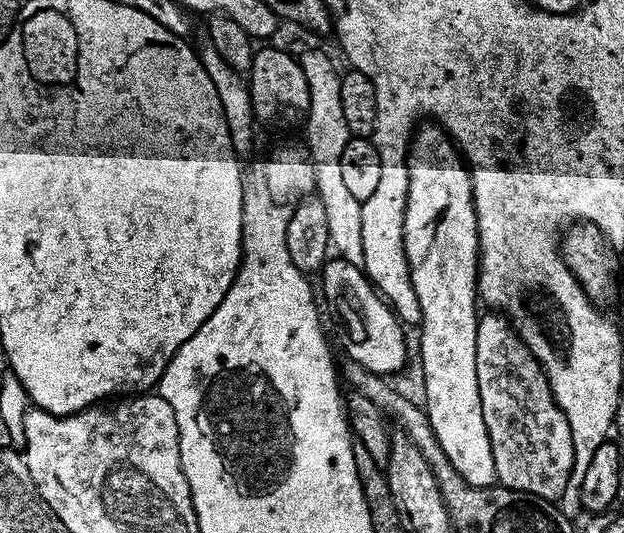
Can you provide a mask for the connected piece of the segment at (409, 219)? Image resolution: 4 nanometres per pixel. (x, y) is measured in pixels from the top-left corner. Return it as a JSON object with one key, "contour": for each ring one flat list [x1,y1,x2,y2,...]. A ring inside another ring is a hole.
{"contour":[[420,125,414,131,410,139,407,153,405,155,405,169,407,171,407,203,403,205,403,257,407,259,407,268,411,271,411,283,413,292,417,296,419,305,419,366,423,369,423,394,427,397,425,409,429,424,432,425,435,439,440,448,445,452,445,456,457,468,457,472,471,486,493,486,496,485,495,465,493,464,493,452,489,444,489,432,485,428,485,420,481,412,481,392,477,388,477,328,479,327,480,315,475,314,475,302,479,292,479,225,477,224,477,212,475,211,475,200,471,195,471,172,464,155,457,149,456,143,438,125],[426,194,435,197,435,211,428,218,415,218,415,205,422,200],[467,409,467,414,459,414,459,410]]}

